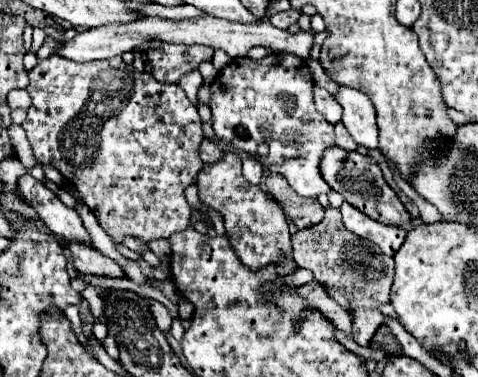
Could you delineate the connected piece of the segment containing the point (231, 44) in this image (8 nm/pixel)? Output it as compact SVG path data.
M142 16L136 22L130 24L108 24L108 26L100 26L100 28L92 28L86 32L76 34L72 40L64 42L62 48L56 50L58 56L74 60L74 62L90 62L90 60L104 60L104 58L114 58L114 56L122 56L128 50L136 50L140 48L144 42L148 40L162 40L162 42L170 42L170 44L204 44L210 48L220 48L224 50L230 58L242 58L246 56L246 52L254 46L266 46L274 52L290 52L296 54L298 58L306 60L314 42L314 34L312 32L298 32L298 34L290 34L288 30L278 30L270 24L270 20L258 20L258 22L250 22L250 24L240 24L240 22L230 22L230 20L222 20L222 18L214 18L214 16L202 16L202 18L184 18L184 20L168 20L168 18L160 18L160 16Z

